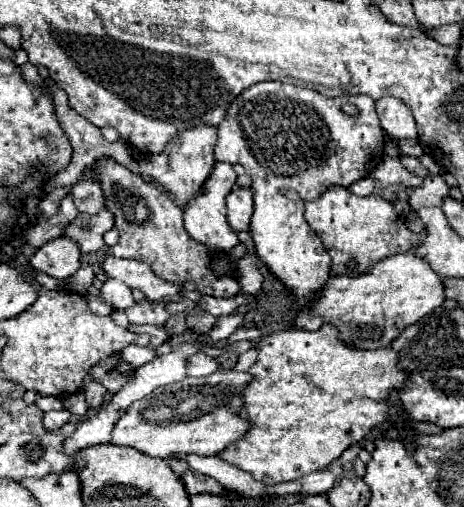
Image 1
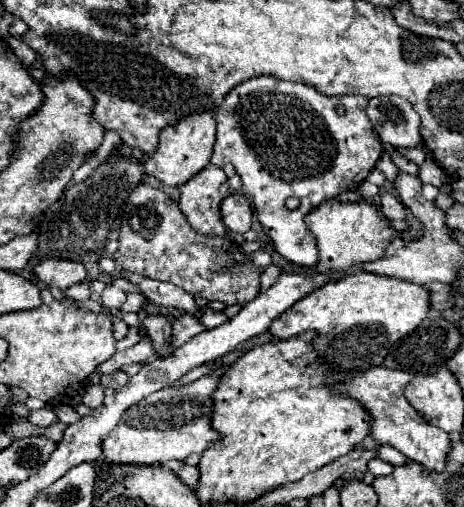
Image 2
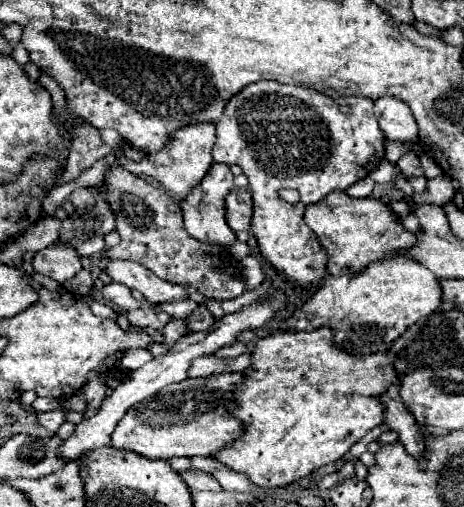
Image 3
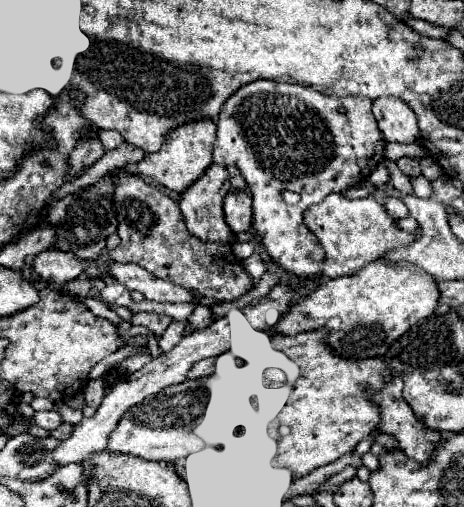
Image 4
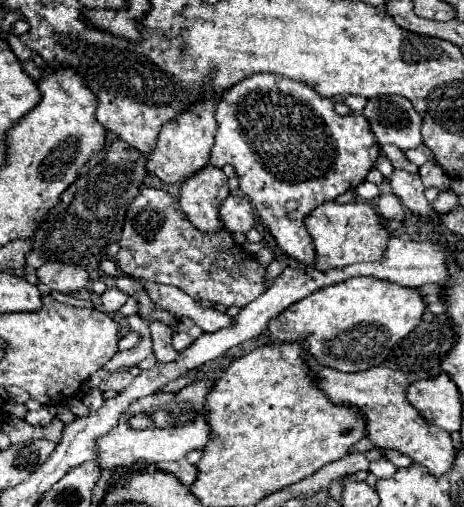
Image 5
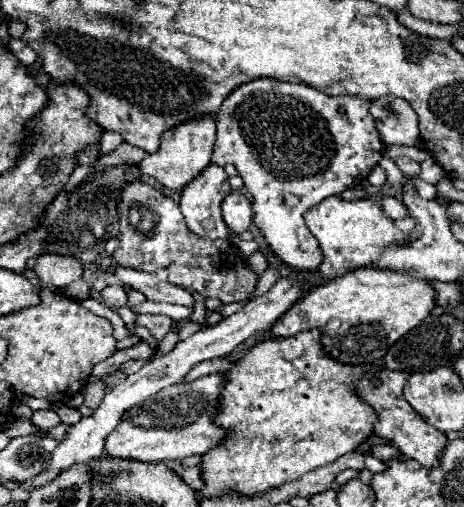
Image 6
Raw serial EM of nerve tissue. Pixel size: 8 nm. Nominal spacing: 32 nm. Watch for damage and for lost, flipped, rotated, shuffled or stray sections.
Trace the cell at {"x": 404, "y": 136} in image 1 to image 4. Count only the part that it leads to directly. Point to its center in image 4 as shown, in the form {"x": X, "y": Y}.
{"x": 397, "y": 123}

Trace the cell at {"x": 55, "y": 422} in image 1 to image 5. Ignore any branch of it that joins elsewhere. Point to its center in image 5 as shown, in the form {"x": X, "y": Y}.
{"x": 37, "y": 419}

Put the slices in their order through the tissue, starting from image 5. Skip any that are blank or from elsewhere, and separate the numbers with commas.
5, 2, 6, 4, 3, 1

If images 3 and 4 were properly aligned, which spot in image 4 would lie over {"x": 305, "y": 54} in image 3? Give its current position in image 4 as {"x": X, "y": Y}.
{"x": 305, "y": 54}

